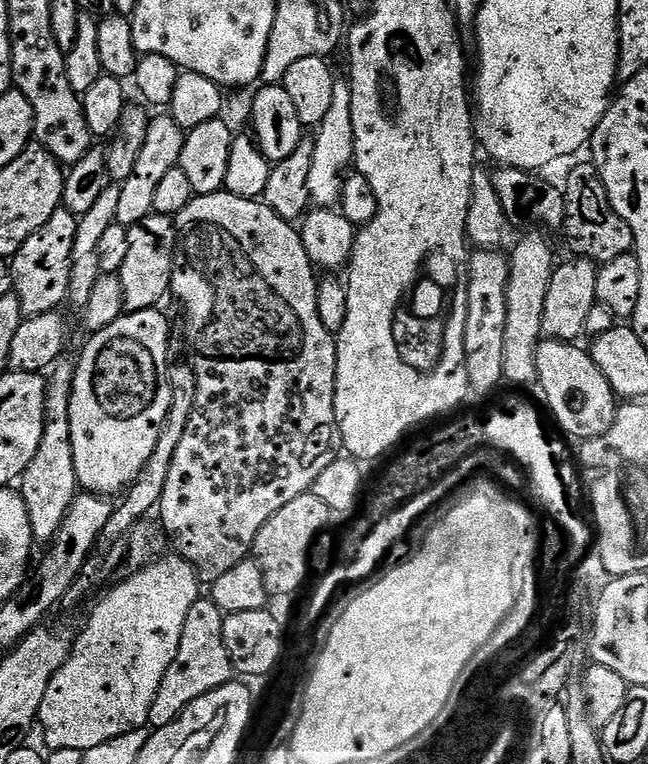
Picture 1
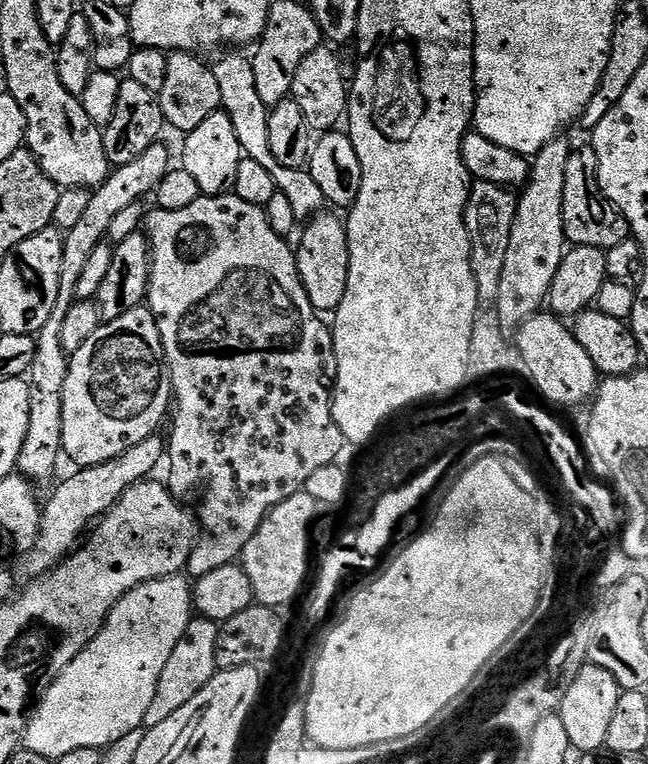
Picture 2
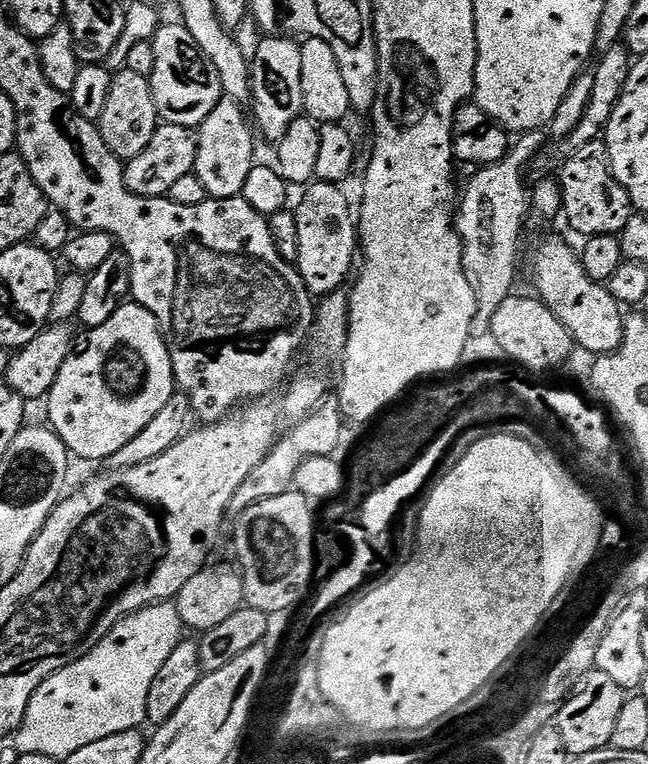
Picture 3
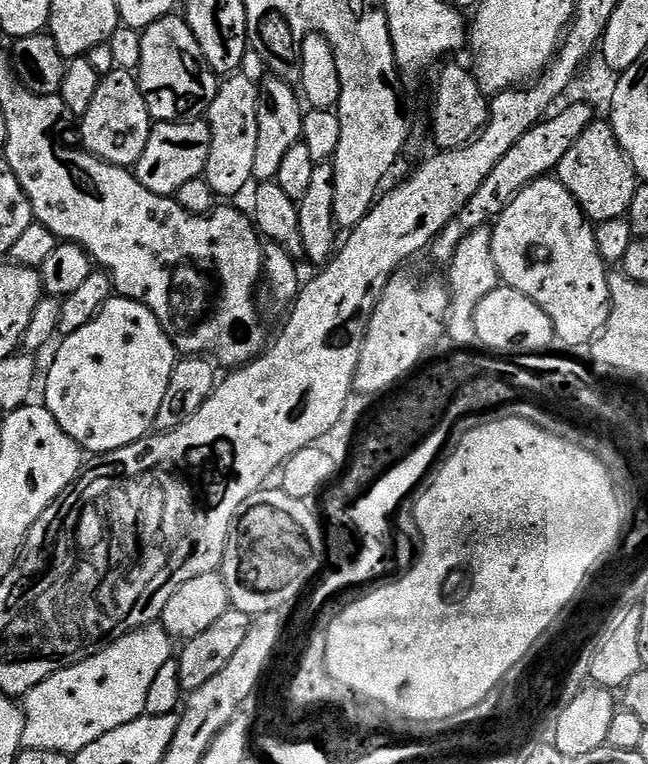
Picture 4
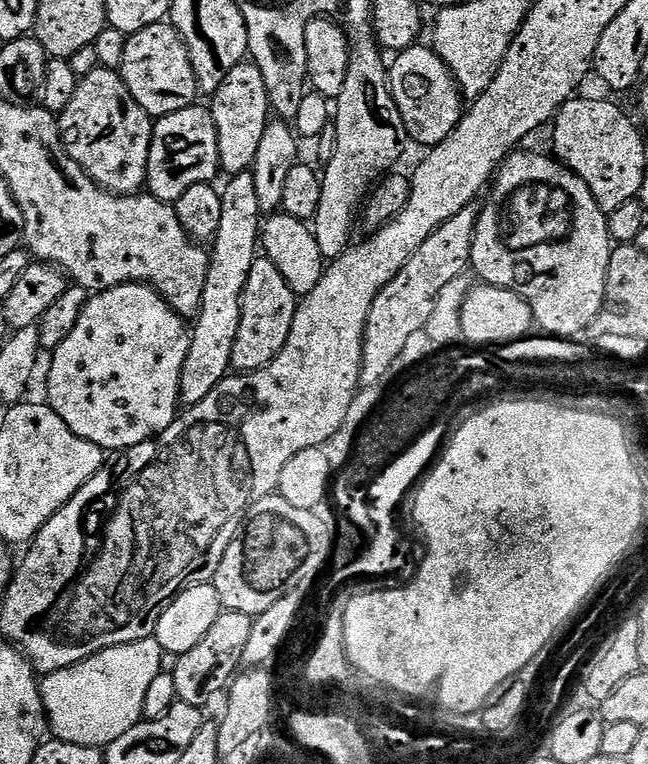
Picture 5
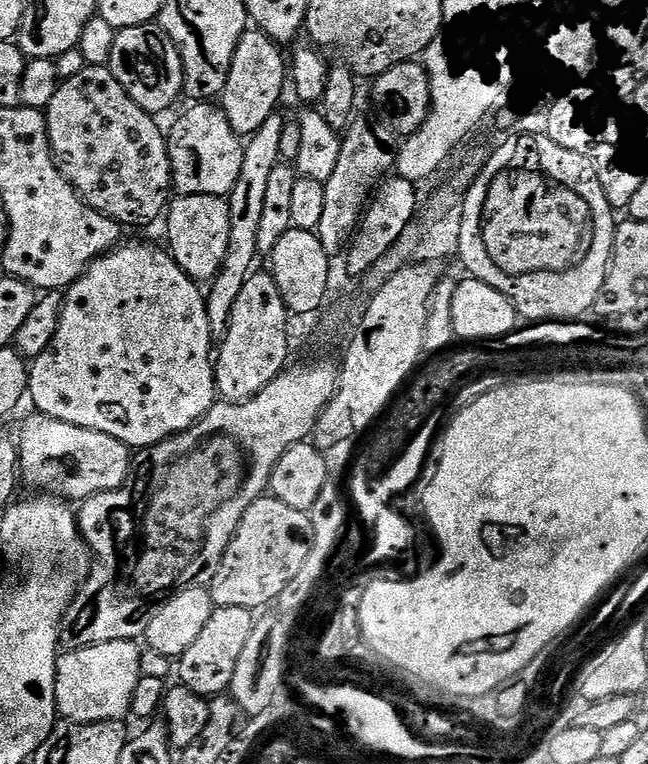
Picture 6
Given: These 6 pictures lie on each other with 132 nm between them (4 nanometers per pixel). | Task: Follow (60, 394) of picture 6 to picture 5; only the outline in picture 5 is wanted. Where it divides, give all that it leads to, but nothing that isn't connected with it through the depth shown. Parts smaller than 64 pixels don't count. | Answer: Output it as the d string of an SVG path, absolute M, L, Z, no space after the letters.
M122 284L89 295L78 326L74 326L70 338L51 353L46 403L78 438L94 442L109 453L138 446L175 422L176 403L179 405L182 400L182 362L186 362L191 341L185 317L178 315L149 284Z

